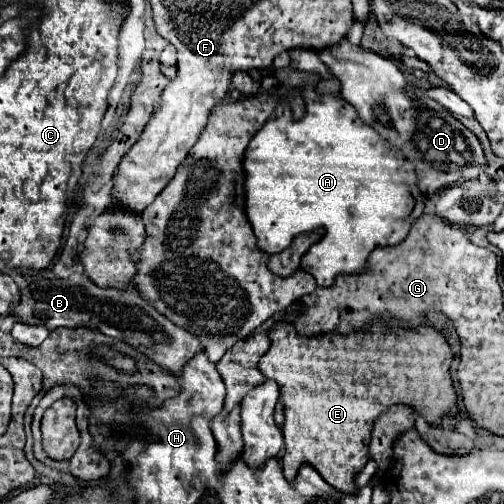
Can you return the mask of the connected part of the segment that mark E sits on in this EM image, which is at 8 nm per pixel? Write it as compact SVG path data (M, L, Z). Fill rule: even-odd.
M373 320L367 328L353 330L349 334L327 332L315 336L299 336L295 324L277 322L269 328L271 346L259 360L259 372L279 384L281 400L285 402L285 456L283 472L287 480L293 480L299 466L309 462L317 472L341 492L357 492L353 482L355 474L363 468L363 444L371 440L371 426L381 412L391 404L403 402L417 408L431 424L439 424L439 416L445 412L457 412L455 388L449 376L453 354L445 336L429 324L417 328L391 326L383 320Z

